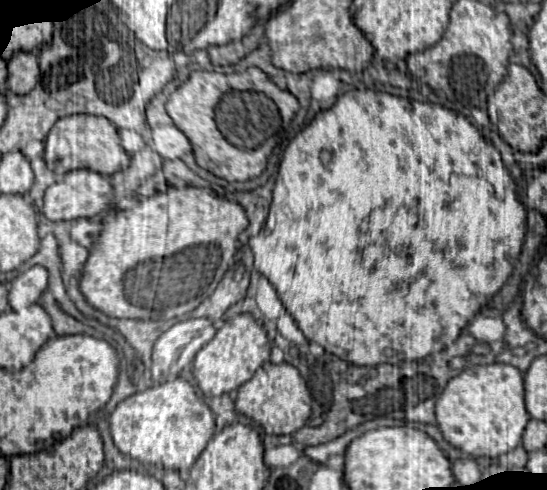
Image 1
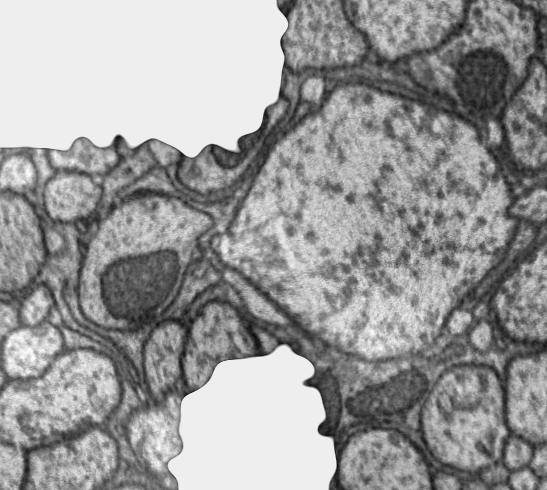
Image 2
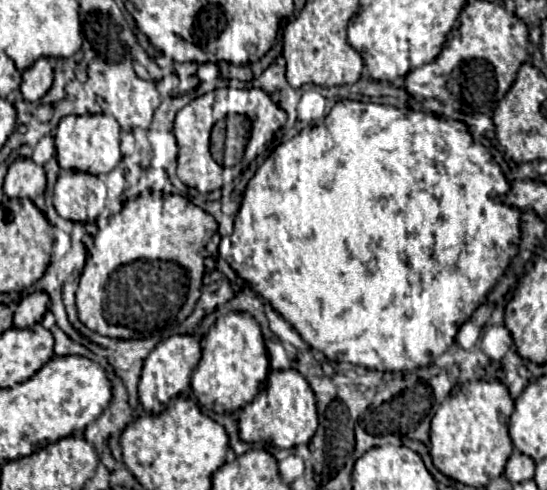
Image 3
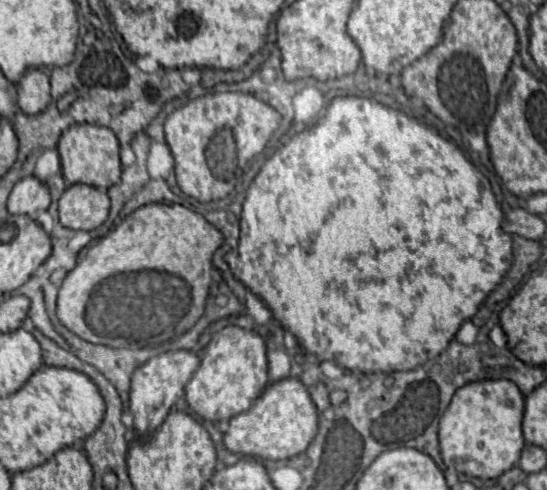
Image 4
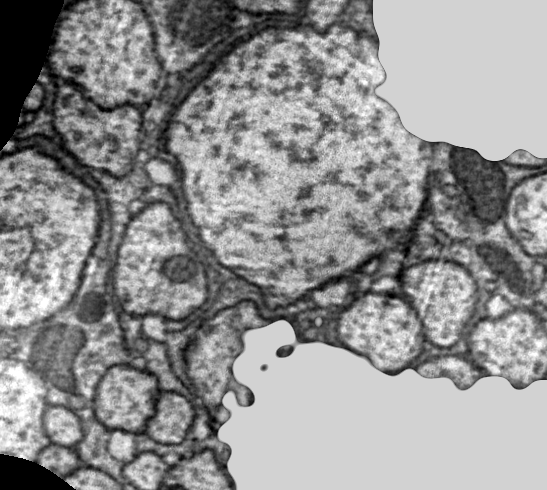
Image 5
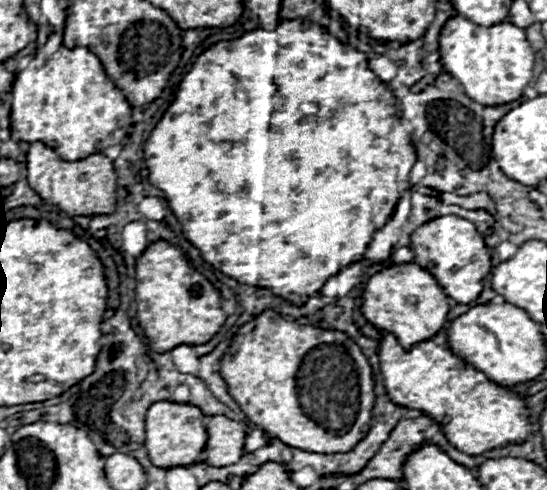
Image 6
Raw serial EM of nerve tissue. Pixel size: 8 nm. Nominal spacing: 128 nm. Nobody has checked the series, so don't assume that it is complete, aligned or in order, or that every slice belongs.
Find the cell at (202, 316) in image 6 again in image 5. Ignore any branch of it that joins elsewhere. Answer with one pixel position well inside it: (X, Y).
(153, 239)

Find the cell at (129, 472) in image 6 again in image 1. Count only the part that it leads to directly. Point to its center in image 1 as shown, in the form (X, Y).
(24, 68)

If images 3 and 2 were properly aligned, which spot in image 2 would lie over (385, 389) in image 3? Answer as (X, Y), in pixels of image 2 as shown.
(377, 380)

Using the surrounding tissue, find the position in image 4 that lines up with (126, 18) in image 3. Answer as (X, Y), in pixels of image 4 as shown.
(112, 17)

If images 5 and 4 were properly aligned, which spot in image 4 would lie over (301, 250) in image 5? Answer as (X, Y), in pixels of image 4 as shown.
(284, 274)

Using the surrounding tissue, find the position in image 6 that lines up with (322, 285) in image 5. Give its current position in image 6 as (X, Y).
(331, 271)

